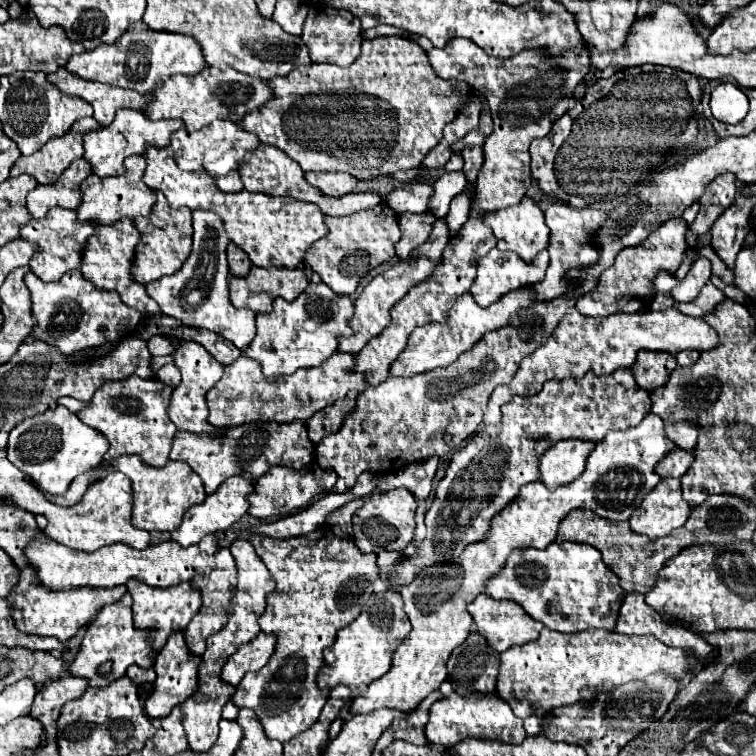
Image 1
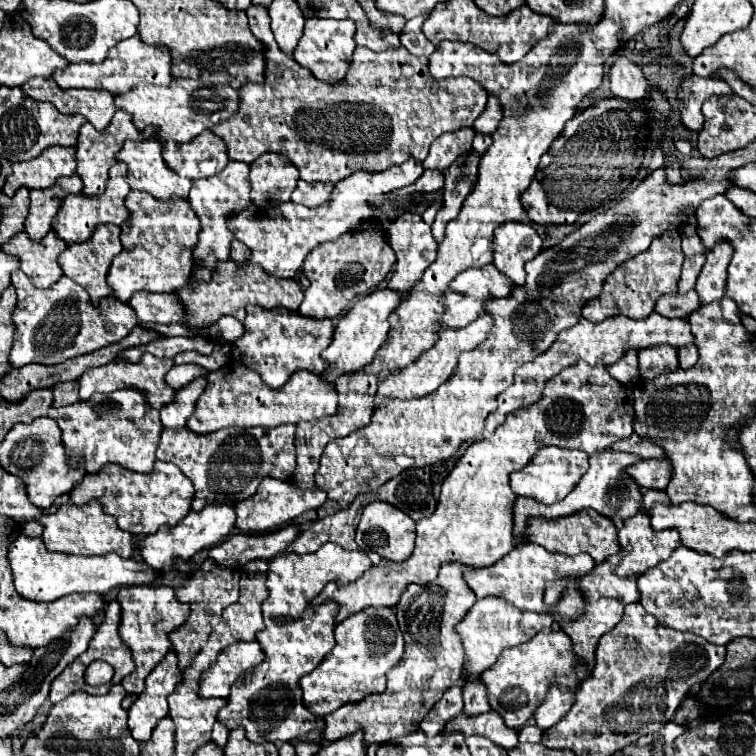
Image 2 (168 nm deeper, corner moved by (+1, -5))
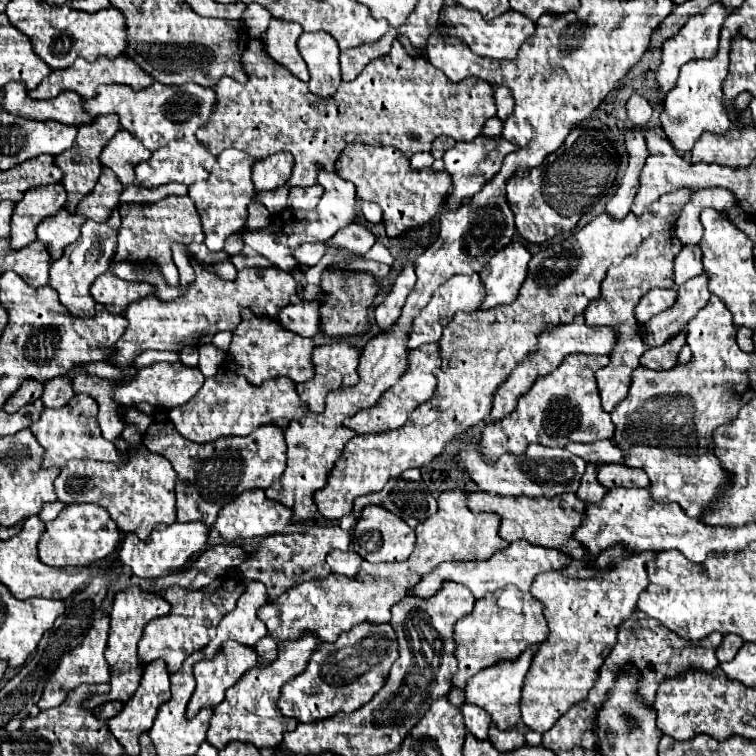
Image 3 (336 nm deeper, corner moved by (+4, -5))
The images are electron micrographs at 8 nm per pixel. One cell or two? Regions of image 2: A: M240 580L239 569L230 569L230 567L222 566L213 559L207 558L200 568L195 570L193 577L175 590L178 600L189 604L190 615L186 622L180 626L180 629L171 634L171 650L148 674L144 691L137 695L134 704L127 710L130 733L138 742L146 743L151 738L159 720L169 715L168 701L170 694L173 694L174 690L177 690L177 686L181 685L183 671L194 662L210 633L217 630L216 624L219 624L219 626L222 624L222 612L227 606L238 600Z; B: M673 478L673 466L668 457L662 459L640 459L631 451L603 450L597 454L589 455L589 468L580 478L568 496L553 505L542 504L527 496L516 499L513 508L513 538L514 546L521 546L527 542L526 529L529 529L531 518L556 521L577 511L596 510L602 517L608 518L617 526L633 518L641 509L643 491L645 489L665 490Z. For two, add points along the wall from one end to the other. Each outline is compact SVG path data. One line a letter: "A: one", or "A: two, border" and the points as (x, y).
A: two, border (171, 649), (174, 650), (177, 657), (177, 665), (182, 671)
B: two, border (640, 459), (633, 462), (626, 471), (644, 489)

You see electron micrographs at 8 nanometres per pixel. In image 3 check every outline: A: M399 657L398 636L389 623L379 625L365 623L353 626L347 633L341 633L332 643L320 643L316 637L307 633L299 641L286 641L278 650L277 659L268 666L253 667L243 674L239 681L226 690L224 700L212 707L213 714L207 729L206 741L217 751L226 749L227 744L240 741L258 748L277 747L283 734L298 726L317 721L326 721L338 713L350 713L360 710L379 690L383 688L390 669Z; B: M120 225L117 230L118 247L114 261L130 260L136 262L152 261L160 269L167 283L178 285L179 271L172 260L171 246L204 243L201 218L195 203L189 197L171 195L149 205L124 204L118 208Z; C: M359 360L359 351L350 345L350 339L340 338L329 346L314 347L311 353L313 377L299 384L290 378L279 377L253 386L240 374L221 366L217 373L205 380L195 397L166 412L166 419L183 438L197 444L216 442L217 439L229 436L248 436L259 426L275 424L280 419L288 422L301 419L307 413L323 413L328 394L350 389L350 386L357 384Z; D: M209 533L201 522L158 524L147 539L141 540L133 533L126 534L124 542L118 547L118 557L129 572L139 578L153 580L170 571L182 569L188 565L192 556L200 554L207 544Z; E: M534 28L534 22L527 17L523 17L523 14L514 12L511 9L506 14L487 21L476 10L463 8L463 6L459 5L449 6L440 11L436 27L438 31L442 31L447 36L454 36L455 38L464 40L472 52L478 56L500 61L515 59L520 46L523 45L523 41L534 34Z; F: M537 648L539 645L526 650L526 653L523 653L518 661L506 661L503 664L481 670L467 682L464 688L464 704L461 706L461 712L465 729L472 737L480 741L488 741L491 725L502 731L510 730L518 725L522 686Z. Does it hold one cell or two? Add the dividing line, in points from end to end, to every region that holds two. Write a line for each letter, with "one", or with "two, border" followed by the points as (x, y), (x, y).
A: two, border (320, 643), (308, 658), (304, 668), (280, 688), (276, 701), (279, 711), (297, 723)
B: one
C: two, border (296, 384), (295, 392), (309, 412)
D: one
E: one
F: two, border (464, 703), (473, 704), (484, 709), (493, 724)

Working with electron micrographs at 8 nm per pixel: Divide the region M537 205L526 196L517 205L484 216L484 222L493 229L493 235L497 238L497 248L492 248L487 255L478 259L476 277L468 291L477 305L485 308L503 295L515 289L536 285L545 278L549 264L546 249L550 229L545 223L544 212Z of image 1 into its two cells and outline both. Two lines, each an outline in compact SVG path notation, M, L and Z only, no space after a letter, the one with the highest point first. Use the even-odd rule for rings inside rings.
M526 196L517 205L484 216L484 222L493 229L493 235L497 238L496 247L504 252L516 253L526 263L534 261L539 252L547 249L549 242L550 229L545 223L544 212L537 205Z
M492 248L487 255L478 259L476 265L476 277L472 281L469 293L477 305L484 308L497 302L503 295L515 289L525 288L526 286L536 285L545 278L549 255L547 250L539 252L531 263L526 263L516 253L504 252L498 248Z

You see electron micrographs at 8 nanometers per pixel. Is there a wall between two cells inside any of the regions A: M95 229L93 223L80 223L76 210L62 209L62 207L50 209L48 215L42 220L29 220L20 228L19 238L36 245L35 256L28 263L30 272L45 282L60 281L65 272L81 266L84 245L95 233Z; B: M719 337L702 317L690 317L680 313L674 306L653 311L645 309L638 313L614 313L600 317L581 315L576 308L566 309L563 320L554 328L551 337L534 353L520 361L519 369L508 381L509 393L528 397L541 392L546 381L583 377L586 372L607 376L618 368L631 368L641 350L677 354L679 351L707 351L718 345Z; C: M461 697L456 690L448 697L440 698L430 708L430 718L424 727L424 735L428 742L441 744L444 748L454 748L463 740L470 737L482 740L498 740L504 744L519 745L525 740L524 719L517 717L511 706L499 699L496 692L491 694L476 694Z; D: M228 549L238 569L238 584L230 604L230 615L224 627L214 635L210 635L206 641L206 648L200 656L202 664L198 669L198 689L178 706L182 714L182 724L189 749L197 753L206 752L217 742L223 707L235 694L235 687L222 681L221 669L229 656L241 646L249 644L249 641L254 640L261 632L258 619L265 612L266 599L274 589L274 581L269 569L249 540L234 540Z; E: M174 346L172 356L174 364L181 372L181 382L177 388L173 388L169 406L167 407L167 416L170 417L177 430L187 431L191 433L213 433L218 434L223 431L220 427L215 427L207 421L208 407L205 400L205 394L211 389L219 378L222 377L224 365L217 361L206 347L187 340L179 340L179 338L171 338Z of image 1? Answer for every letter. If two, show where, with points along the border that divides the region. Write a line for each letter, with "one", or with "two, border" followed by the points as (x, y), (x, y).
A: one
B: one
C: one
D: one
E: one

